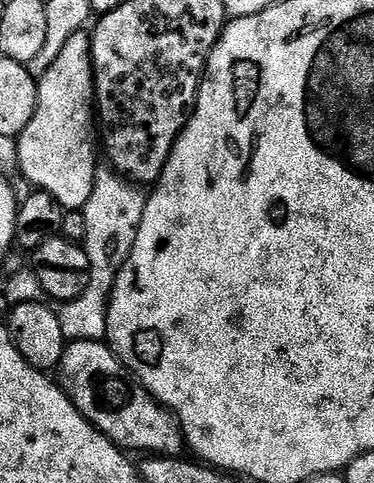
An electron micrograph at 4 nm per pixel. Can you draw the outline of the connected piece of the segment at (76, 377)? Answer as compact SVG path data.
M71 340L62 353L62 361L58 368L58 382L68 394L68 400L74 410L82 413L86 421L94 424L109 441L125 452L148 451L144 453L155 453L160 457L180 457L185 454L184 435L180 432L175 418L161 407L152 394L140 384L139 379L129 372L107 342Z

